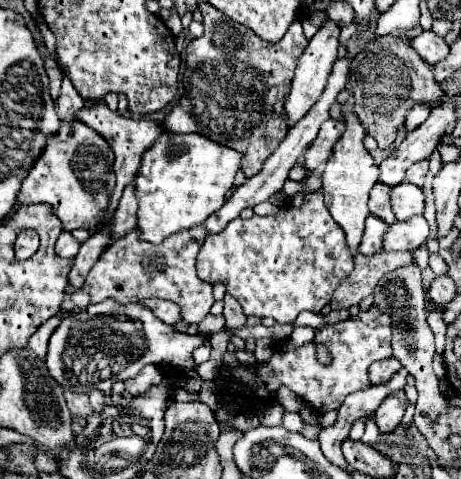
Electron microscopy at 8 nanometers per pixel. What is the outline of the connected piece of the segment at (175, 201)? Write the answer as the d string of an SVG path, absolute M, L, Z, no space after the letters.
M198 133L162 135L156 139L152 149L142 155L142 165L136 177L136 197L140 205L138 227L142 231L142 239L162 243L162 239L174 233L204 223L224 205L226 193L240 171L240 161L242 155L238 155L238 151L214 143Z

